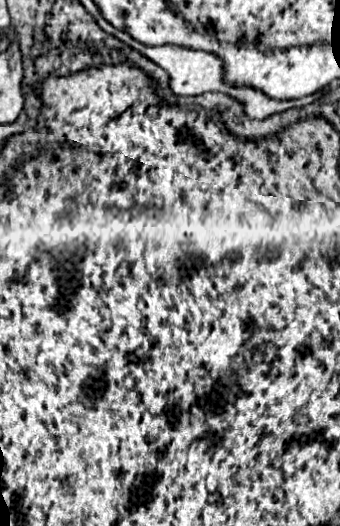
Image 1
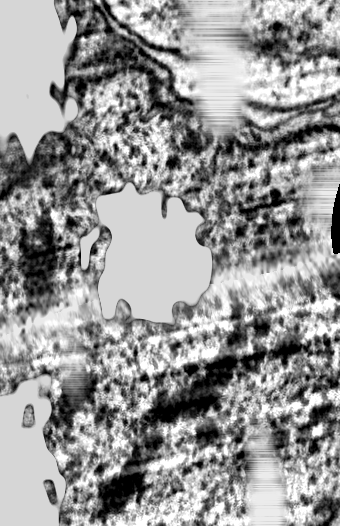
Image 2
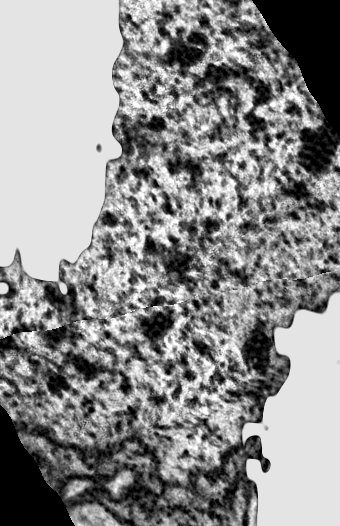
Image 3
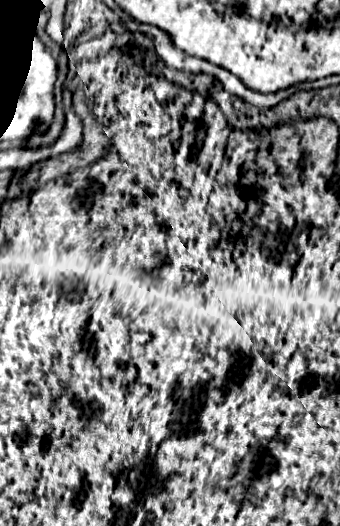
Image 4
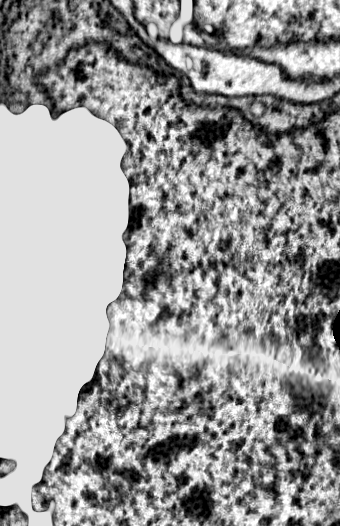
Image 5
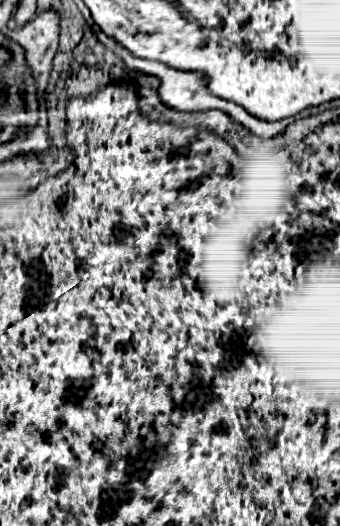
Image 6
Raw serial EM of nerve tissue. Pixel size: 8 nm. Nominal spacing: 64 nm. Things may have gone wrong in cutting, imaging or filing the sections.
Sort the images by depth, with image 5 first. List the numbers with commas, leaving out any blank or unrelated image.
5, 3, 1, 2, 6, 4

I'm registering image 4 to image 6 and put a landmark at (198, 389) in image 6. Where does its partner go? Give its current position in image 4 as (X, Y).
(195, 410)

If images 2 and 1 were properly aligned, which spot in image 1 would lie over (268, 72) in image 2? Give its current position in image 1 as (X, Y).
(258, 67)

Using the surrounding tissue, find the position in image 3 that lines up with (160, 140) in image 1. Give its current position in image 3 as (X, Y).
(229, 361)

